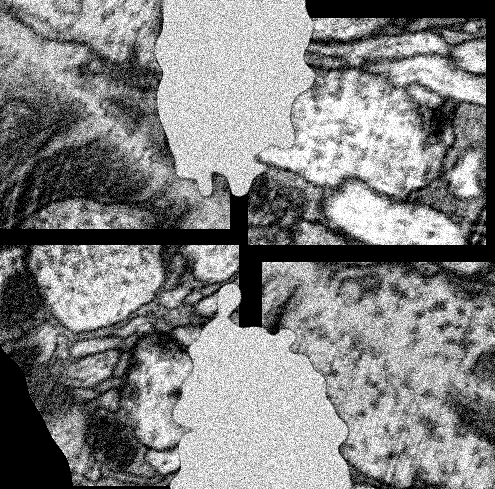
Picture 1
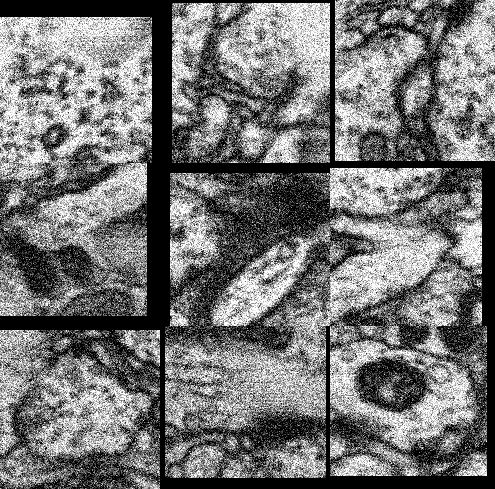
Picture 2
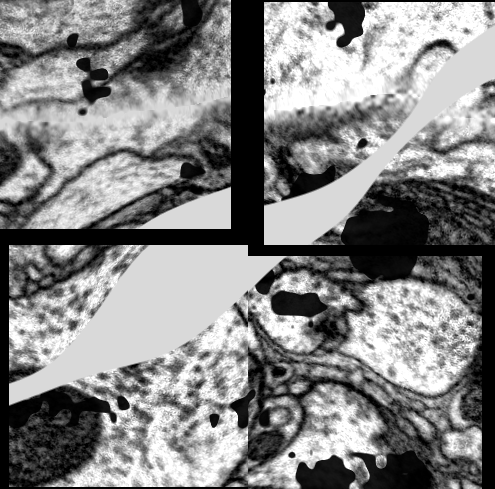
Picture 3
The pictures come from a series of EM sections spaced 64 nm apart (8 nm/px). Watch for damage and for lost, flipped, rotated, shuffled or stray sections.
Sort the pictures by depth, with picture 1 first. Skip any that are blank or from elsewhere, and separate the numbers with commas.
1, 3, 2

